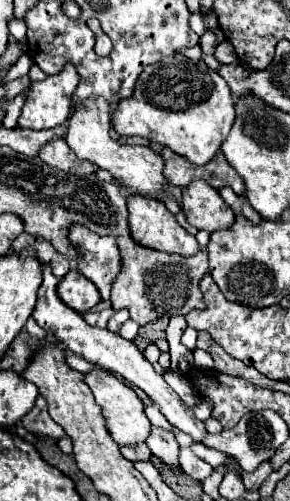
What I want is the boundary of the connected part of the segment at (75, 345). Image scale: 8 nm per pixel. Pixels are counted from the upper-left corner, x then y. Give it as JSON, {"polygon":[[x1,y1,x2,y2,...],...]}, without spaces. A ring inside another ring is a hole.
{"polygon":[[44,268,44,282,42,282,42,288,38,290,38,304,32,312,32,318,38,322,38,326,44,328,46,332,50,332,52,336,58,336,58,342,62,342,74,354,86,358,88,362,92,362,92,364,96,364,104,370,110,370,110,372,122,376,124,380,128,380,132,384,136,384,140,390,144,390,154,400,158,410,164,414,164,418,172,426,176,426,182,432,190,434,194,440,202,440,208,434,206,428,204,428,204,422,200,422,194,416,194,412,180,400,180,396,166,384,166,380,160,374,156,374,156,370,144,358,144,354,130,340,124,340,124,338,120,338,118,334,114,334,110,330,100,330,100,328,88,326,78,312,74,312,72,308,66,308,66,304,56,294,58,282,60,280,52,274,52,270]]}

